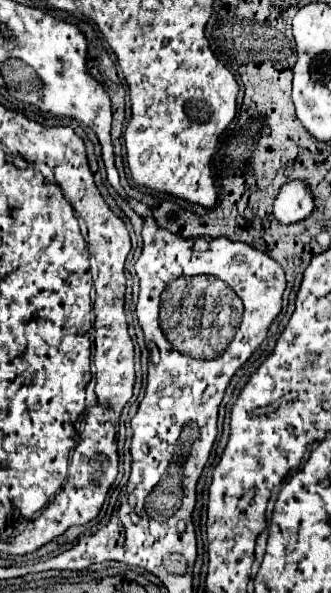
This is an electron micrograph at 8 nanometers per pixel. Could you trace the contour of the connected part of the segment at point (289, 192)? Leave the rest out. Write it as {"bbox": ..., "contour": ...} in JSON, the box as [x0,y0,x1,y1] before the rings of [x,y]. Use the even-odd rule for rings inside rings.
{"bbox":[274,182,314,224],"contour":[[[298,182],[286,184],[274,202],[274,216],[282,224],[300,222],[306,216],[310,216],[312,210],[314,210],[314,200],[310,192]]]}

